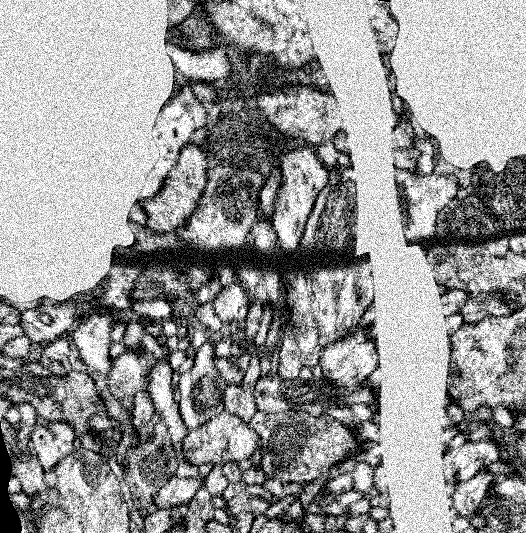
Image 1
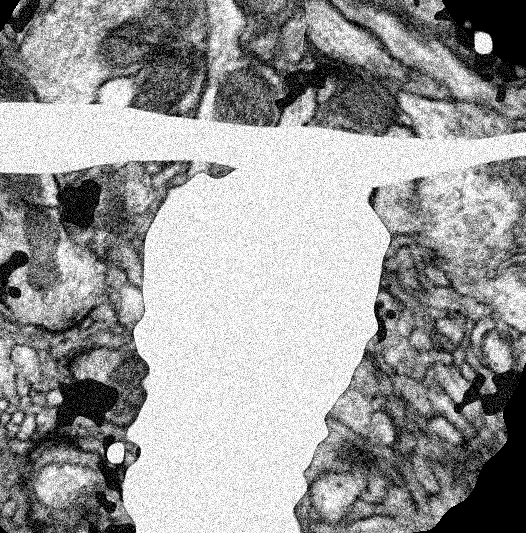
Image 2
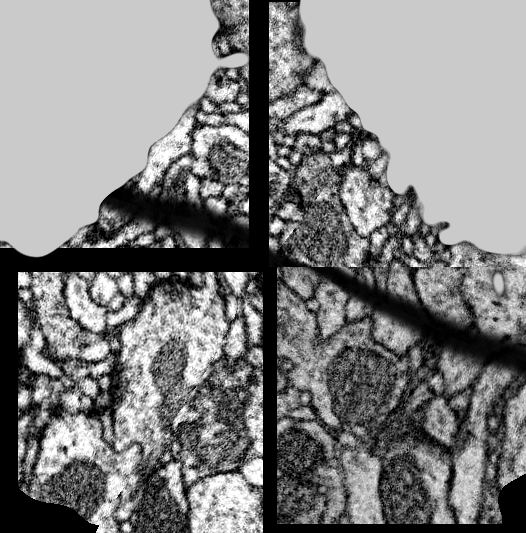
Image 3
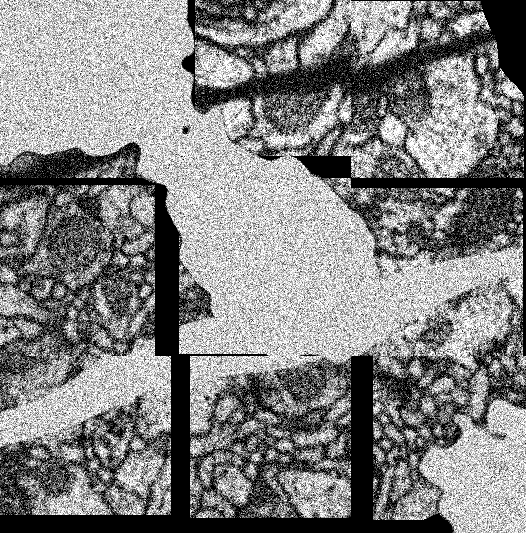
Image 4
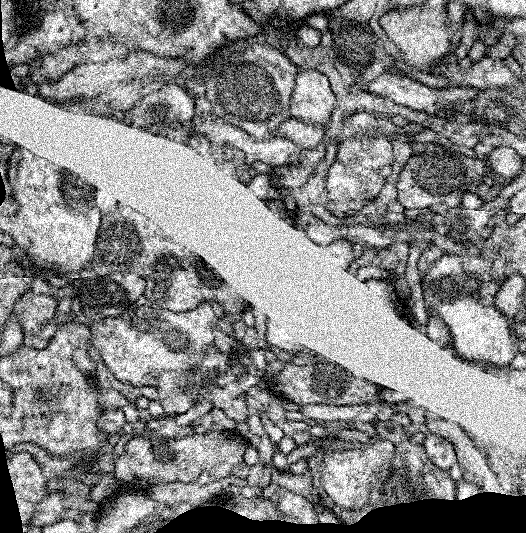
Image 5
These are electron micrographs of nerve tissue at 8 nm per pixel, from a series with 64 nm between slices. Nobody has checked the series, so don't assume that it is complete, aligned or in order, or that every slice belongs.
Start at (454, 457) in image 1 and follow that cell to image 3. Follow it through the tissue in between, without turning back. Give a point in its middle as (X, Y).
(103, 287)

